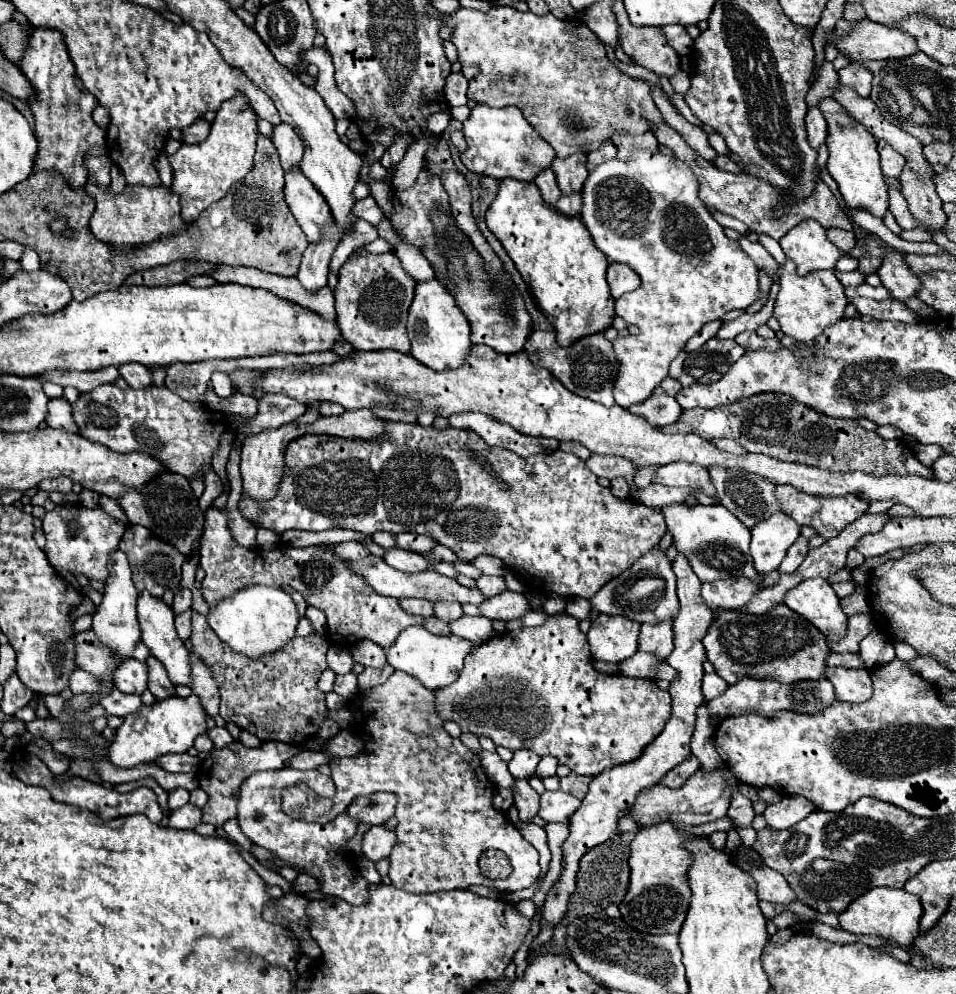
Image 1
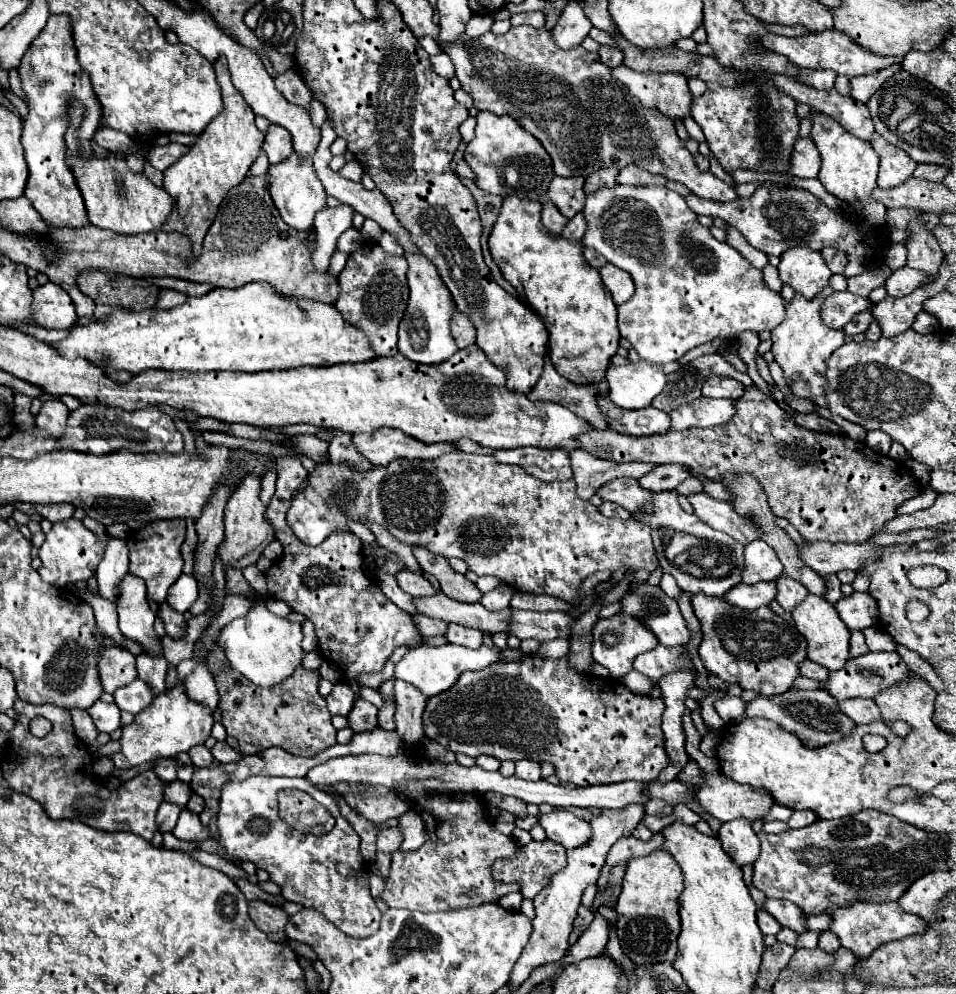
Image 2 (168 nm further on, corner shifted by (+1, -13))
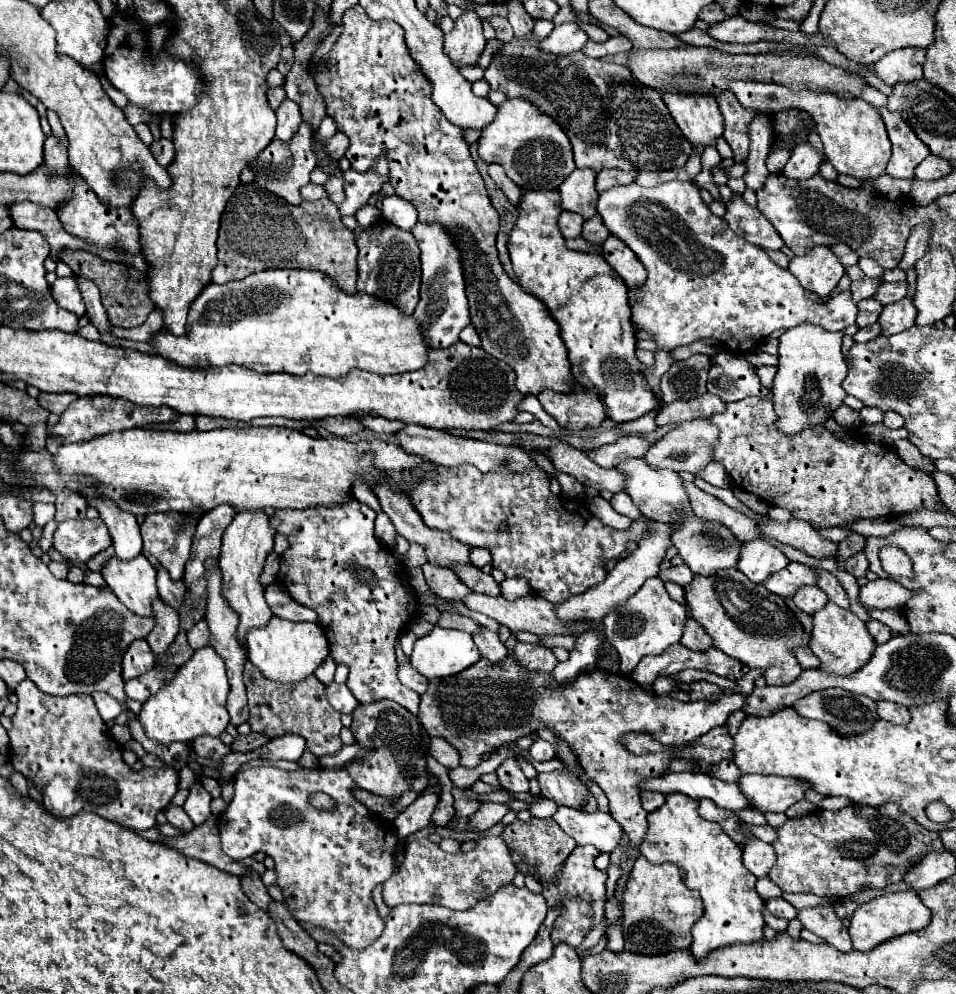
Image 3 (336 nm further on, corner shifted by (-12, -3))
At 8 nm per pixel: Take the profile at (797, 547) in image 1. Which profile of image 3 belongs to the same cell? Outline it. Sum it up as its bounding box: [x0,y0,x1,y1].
[792,585,828,615]

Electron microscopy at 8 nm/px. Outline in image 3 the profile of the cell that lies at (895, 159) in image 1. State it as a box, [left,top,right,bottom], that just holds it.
[880,107,930,179]

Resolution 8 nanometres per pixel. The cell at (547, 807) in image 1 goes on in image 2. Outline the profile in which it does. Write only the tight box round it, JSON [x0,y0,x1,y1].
[539,811,591,849]

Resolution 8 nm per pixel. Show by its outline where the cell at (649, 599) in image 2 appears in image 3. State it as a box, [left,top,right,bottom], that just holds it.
[680,615,712,651]

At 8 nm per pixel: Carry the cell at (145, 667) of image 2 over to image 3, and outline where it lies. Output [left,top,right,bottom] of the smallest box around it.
[146,599,180,659]

